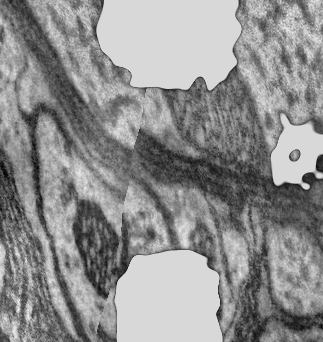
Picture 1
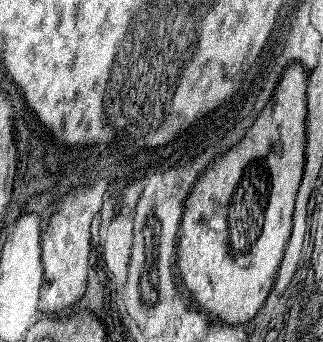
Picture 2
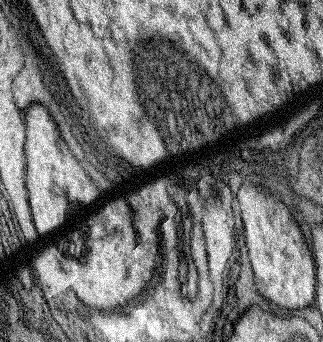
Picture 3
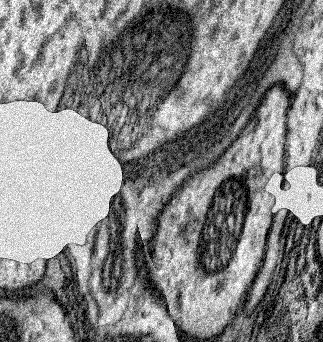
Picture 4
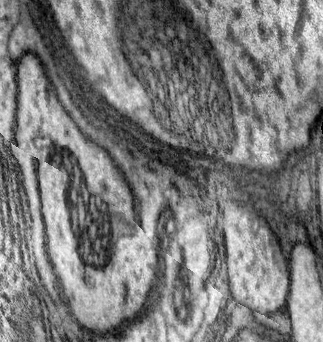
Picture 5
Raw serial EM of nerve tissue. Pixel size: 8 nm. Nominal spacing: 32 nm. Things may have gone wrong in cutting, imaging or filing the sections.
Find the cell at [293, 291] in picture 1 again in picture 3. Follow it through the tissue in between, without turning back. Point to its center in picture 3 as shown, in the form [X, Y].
[284, 268]

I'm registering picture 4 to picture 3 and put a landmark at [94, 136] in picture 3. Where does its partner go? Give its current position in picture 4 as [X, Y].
[225, 108]

